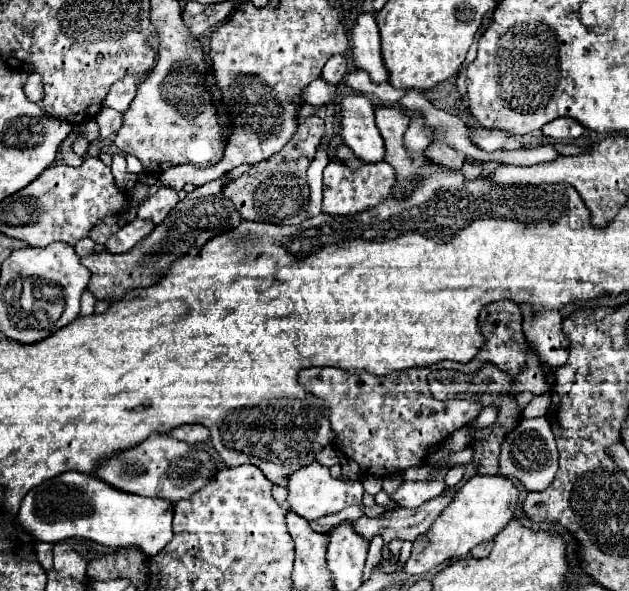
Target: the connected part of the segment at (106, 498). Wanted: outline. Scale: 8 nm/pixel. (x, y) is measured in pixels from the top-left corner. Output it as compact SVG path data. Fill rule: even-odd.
M68 472L32 488L20 506L18 520L42 542L86 538L104 548L140 548L146 558L156 556L172 538L172 504L162 498L144 498L118 492L92 474Z

